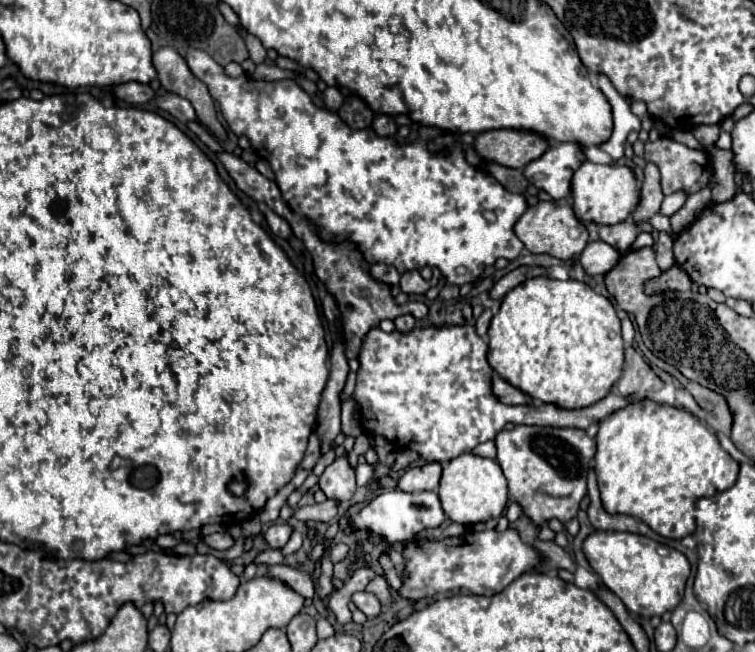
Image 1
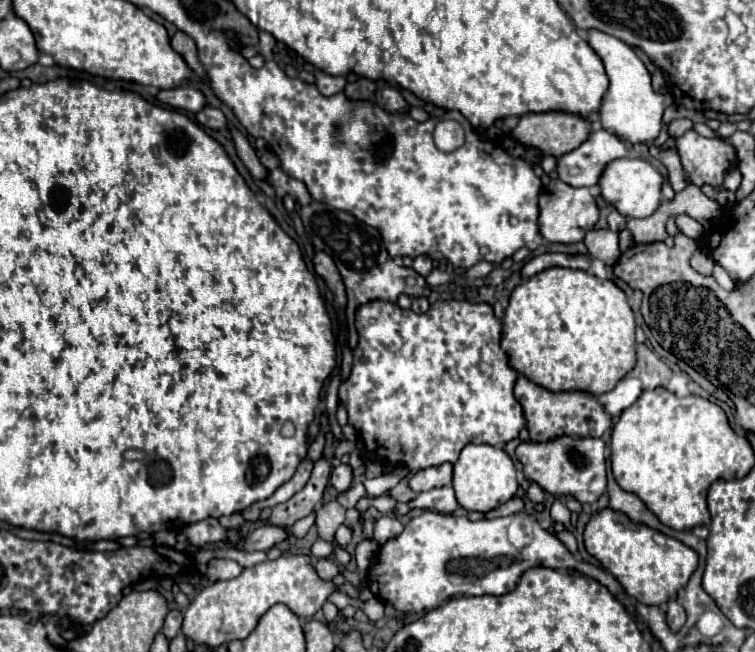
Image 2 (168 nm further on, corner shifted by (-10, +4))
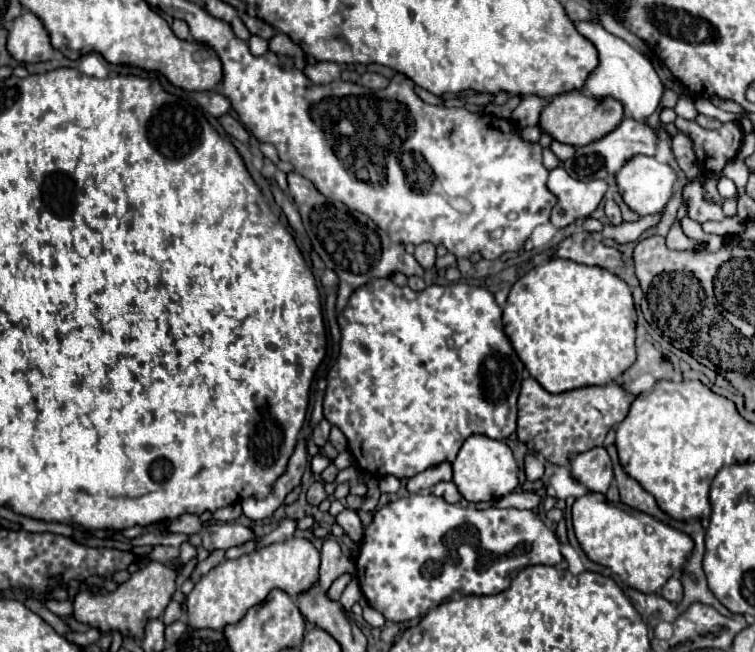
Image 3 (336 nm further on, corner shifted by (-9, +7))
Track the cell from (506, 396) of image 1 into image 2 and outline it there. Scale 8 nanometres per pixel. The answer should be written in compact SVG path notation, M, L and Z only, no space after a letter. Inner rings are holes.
M524 375L516 381L514 395L522 405L526 427L530 431L530 441L544 443L556 439L558 435L574 435L574 437L602 437L606 429L612 427L612 417L600 405L600 401L584 391L566 391L566 393L552 393Z

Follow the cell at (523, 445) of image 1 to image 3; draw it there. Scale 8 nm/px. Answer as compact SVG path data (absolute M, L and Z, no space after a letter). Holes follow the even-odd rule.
M597 446L587 452L571 456L569 458L569 472L589 492L605 494L611 480L613 480L611 458L603 446Z

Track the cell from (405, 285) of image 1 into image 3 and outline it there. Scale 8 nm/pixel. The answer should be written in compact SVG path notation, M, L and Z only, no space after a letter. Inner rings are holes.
M425 242L425 244L419 244L417 248L415 248L415 260L425 268L425 270L431 270L433 268L433 264L435 264L435 246L433 244L429 244L429 242Z

